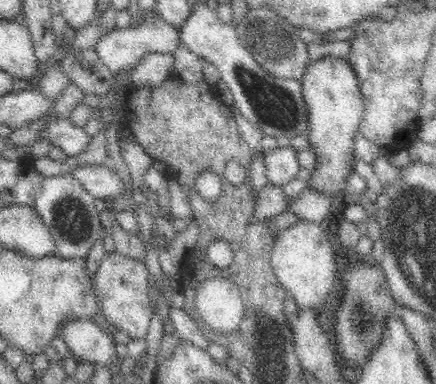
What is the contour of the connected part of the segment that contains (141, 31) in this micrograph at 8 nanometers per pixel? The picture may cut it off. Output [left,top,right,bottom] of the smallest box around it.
[93,16,179,76]

